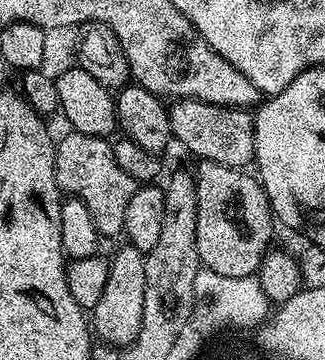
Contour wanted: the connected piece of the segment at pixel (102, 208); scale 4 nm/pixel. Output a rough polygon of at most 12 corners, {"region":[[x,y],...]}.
{"region":[[67,131],[56,182],[99,237],[123,235],[136,182],[105,136]]}

